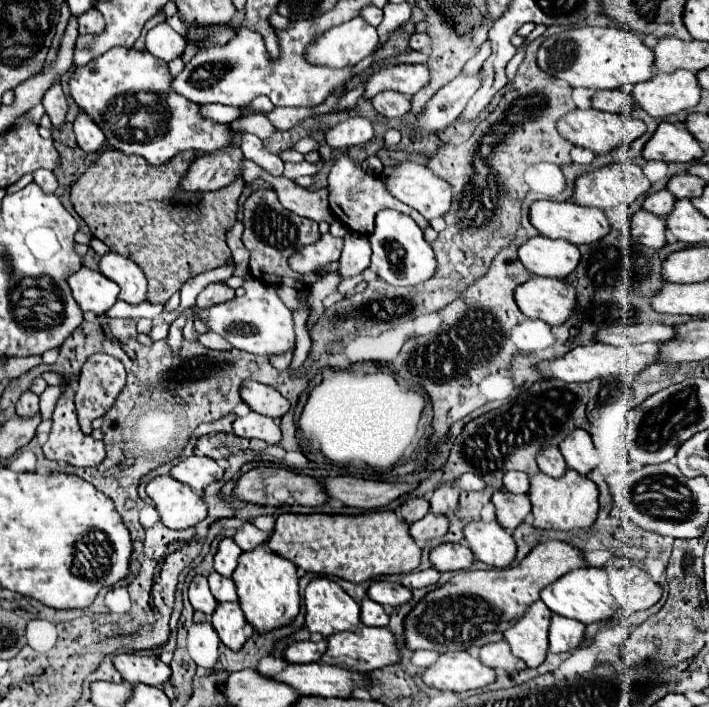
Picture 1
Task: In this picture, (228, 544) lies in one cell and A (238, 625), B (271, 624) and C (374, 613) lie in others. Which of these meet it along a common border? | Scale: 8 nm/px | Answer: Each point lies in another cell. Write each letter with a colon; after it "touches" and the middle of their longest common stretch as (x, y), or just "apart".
A: apart
B: touches (237, 564)
C: apart

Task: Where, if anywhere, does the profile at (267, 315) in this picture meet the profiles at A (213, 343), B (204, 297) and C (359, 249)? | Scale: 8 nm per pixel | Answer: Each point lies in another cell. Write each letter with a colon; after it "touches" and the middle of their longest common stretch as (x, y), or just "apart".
A: touches (223, 337)
B: touches (216, 304)
C: apart

